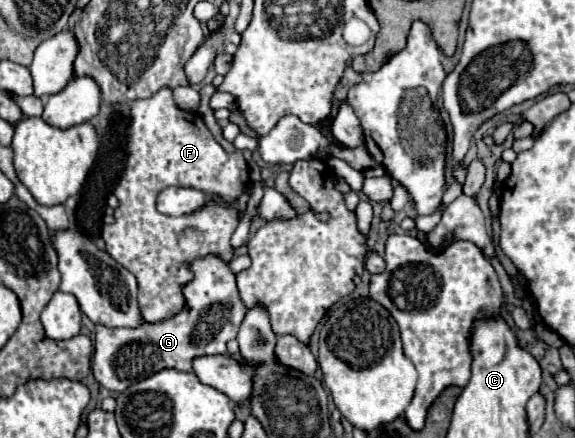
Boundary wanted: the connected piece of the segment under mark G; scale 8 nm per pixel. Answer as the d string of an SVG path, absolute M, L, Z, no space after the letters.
M206 256L192 262L194 280L184 286L186 306L180 314L162 320L162 322L144 322L138 328L106 328L102 324L96 324L96 338L94 338L94 356L92 356L92 372L94 378L108 390L124 392L130 384L136 384L164 368L176 368L180 372L192 372L192 360L206 354L224 354L226 342L236 338L238 328L244 320L246 308L240 304L238 288L236 288L236 276L232 274L230 266L224 264L218 256Z

